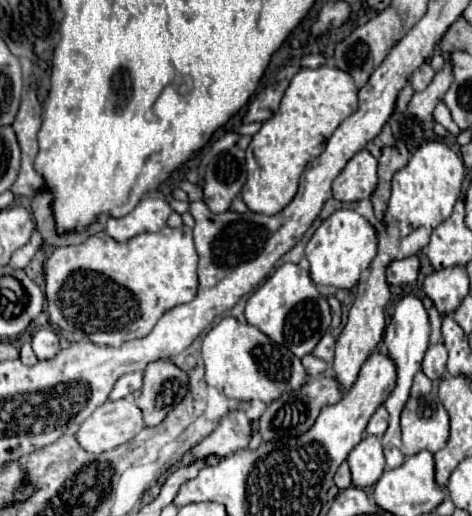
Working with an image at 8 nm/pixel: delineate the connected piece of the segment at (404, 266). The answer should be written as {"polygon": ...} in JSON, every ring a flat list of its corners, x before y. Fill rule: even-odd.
{"polygon":[[408,256,402,260,392,260,386,268,386,278,388,278,388,284,402,286,402,284,416,282,418,272,420,272,418,256]]}

